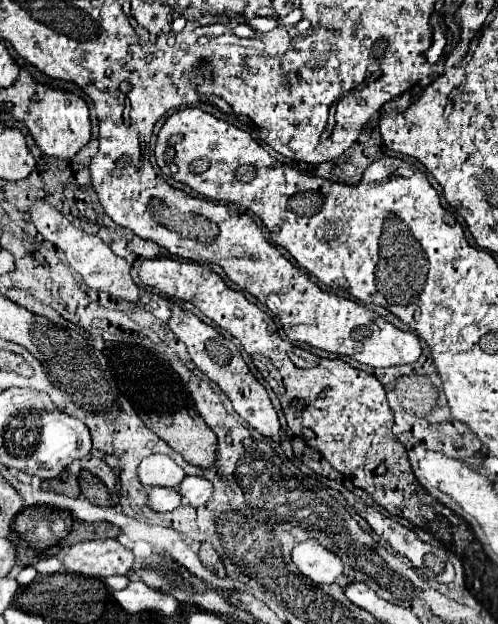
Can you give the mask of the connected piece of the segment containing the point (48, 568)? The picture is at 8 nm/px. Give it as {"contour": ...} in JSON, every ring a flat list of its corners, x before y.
{"contour":[[52,556,52,558,44,558,44,560,38,560,34,564,36,572,38,574,44,574,44,576,52,576,52,574,58,574,62,572,62,560,58,556]]}

